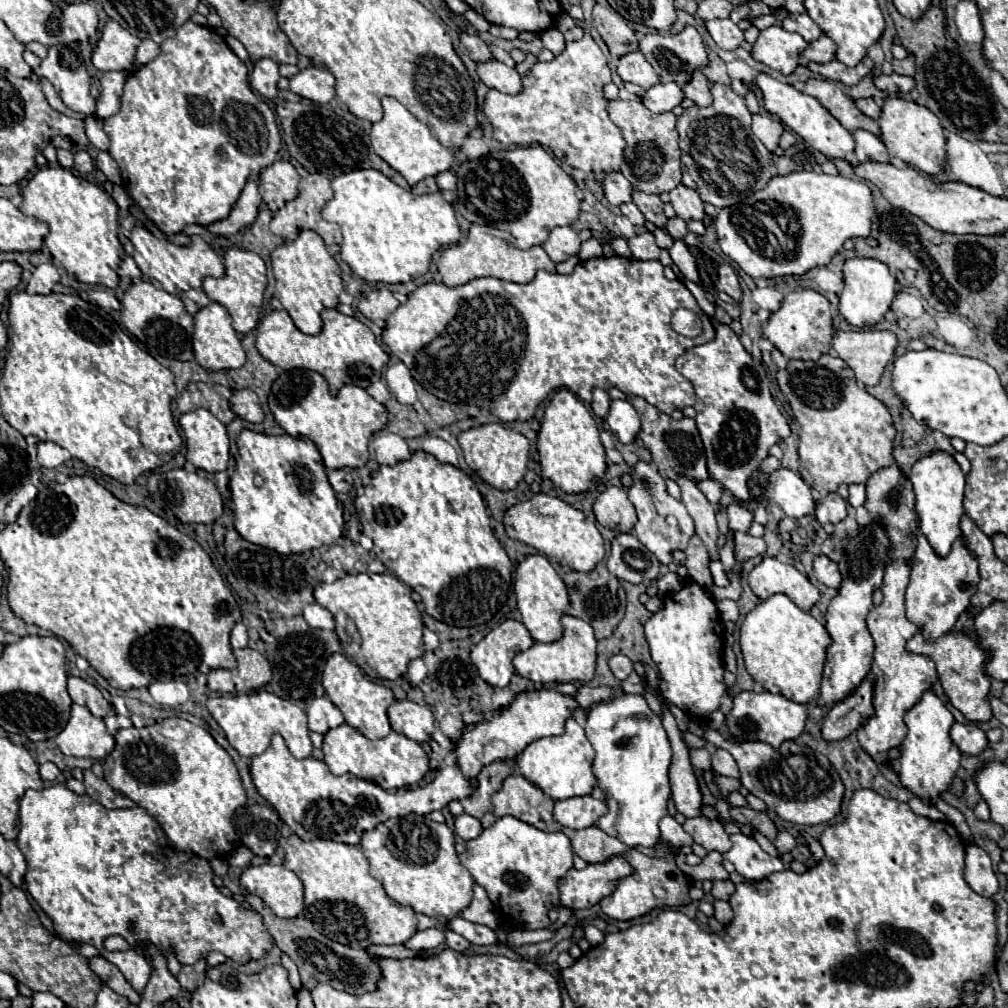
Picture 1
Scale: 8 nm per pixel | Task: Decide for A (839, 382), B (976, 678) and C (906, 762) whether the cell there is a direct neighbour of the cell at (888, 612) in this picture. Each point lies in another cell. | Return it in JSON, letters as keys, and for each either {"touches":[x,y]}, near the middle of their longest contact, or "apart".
{"A":{"touches":[878,469]},"B":{"touches":[922,654]},"C":{"touches":[905,714]}}

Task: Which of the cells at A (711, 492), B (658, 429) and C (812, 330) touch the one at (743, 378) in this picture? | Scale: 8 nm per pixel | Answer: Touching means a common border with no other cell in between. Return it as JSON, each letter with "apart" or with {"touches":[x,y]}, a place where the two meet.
{"A":{"touches":[717,481]},"B":{"touches":[703,446]},"C":"apart"}

